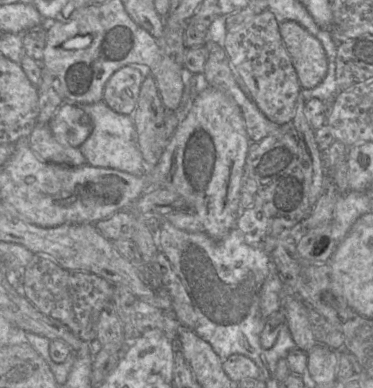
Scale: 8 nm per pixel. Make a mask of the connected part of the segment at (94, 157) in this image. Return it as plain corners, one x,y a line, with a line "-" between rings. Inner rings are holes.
103,101
78,105
90,117
93,124
91,134
79,147
86,159
86,164
112,168
133,175
143,175
148,167
138,146
137,131
132,115
117,113

